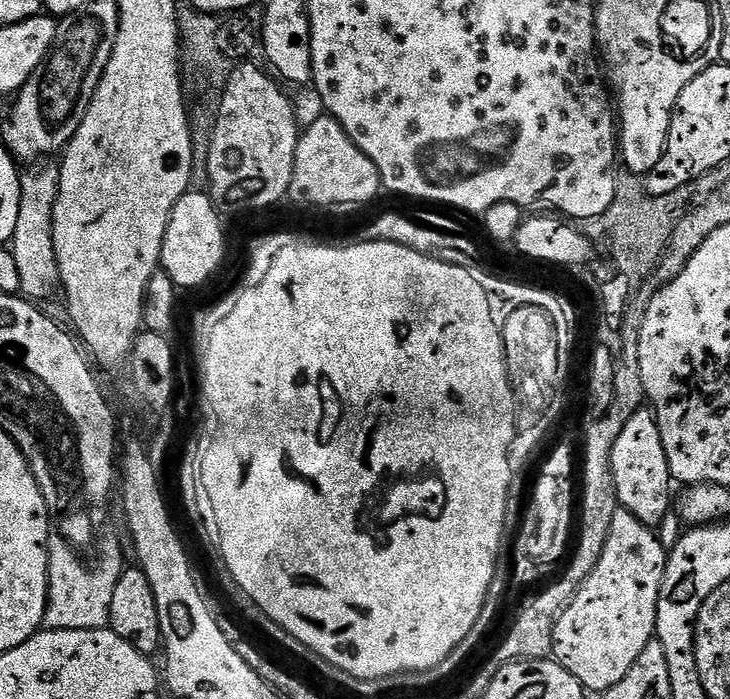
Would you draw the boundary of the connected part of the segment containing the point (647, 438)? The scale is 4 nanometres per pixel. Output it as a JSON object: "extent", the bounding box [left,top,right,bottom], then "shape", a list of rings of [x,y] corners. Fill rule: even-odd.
{"extent":[612,407,674,530],"shape":[[[640,407],[624,424],[620,437],[616,439],[612,447],[612,473],[614,474],[614,486],[616,487],[616,499],[619,507],[634,514],[634,518],[638,518],[638,522],[642,522],[653,530],[659,529],[660,525],[669,519],[668,511],[672,508],[674,481],[670,466],[666,462],[666,450],[662,446],[662,434],[656,421],[656,414],[651,407]]]}

